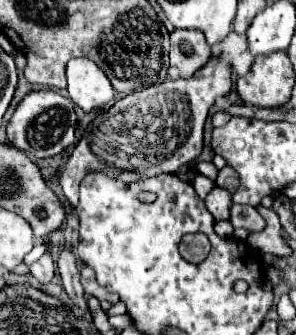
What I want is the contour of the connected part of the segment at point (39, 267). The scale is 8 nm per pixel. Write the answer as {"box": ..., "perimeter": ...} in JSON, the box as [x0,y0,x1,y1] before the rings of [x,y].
{"box":[31,253,55,285],"perimeter":[[[45,253],[39,261],[35,261],[31,265],[31,275],[41,283],[41,285],[47,285],[53,281],[55,277],[55,265],[53,265],[53,259],[49,253]]]}

